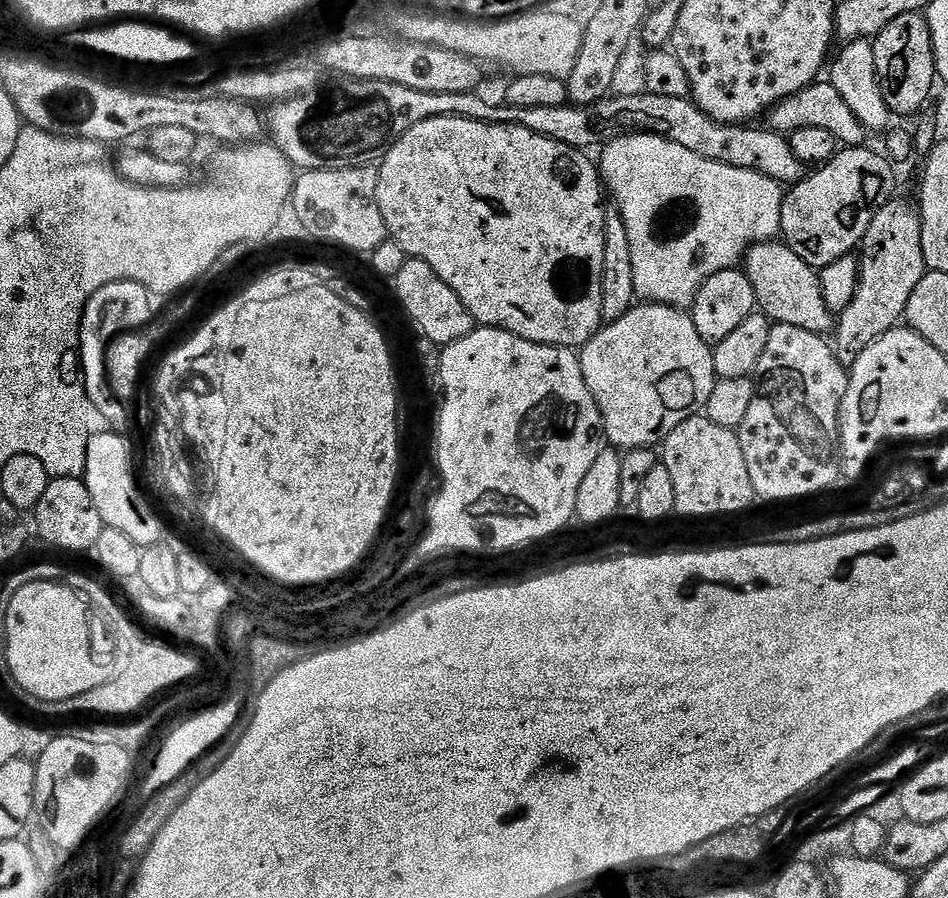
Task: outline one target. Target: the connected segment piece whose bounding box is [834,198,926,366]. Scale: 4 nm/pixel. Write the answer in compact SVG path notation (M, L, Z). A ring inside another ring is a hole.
M899 198L889 200L886 206L878 210L878 214L874 214L874 222L870 222L858 249L858 259L860 281L856 287L856 293L850 306L846 306L846 310L839 313L838 323L834 328L834 333L836 332L834 347L845 366L854 363L856 356L862 354L862 350L869 348L875 340L882 338L891 328L897 327L905 319L911 295L926 273L922 254L922 226L919 211L913 205L911 208L906 201L899 200Z

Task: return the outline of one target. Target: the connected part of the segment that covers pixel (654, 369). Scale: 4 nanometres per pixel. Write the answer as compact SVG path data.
M640 302L617 321L605 323L578 355L604 419L607 443L616 450L655 449L682 422L701 415L718 383L712 350L683 308Z

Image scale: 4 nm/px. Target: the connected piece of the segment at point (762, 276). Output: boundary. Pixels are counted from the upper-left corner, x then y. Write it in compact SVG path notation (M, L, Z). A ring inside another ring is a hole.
M769 242L754 245L744 257L742 268L750 278L750 286L754 286L757 309L769 320L786 326L802 326L821 334L833 327L834 313L826 306L826 298L822 298L819 271L798 258L787 244Z

